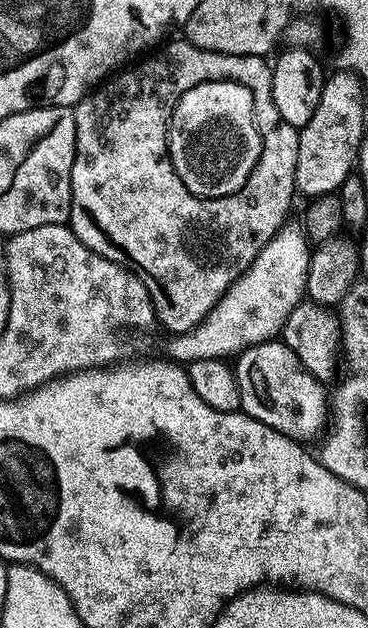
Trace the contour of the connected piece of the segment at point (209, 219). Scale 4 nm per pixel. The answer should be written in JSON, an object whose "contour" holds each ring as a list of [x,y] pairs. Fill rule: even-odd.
{"contour":[[[185,41],[161,47],[159,46],[153,52],[155,55],[151,59],[146,59],[143,63],[128,68],[127,71],[119,70],[113,77],[107,78],[101,85],[95,86],[73,108],[76,121],[76,153],[72,165],[72,193],[70,194],[68,226],[74,236],[88,250],[134,272],[144,285],[151,305],[154,306],[157,322],[159,324],[162,322],[167,327],[167,332],[179,333],[190,331],[202,322],[209,311],[224,297],[229,287],[252,265],[254,258],[268,245],[273,235],[282,228],[287,220],[286,214],[290,211],[290,202],[293,201],[294,195],[296,196],[294,178],[296,177],[299,128],[288,125],[288,121],[284,121],[284,117],[280,117],[280,109],[276,109],[276,105],[272,101],[272,67],[263,56],[216,53],[208,49],[200,49]],[[222,75],[230,75],[230,79],[242,79],[242,83],[250,83],[250,87],[254,87],[254,99],[258,99],[258,115],[262,115],[262,135],[266,135],[266,151],[262,151],[262,163],[258,163],[258,171],[254,171],[254,179],[250,179],[250,183],[246,183],[246,191],[242,191],[242,195],[234,195],[234,199],[222,199],[222,203],[198,203],[198,199],[190,199],[190,195],[186,195],[186,191],[182,191],[182,183],[178,183],[178,179],[174,179],[174,171],[170,171],[170,163],[166,163],[166,159],[162,159],[162,131],[166,131],[166,127],[162,127],[162,115],[170,115],[170,103],[174,103],[174,99],[178,99],[178,95],[182,95],[182,91],[186,91],[186,87],[190,87],[190,83],[198,83],[198,79],[222,79]]]}

